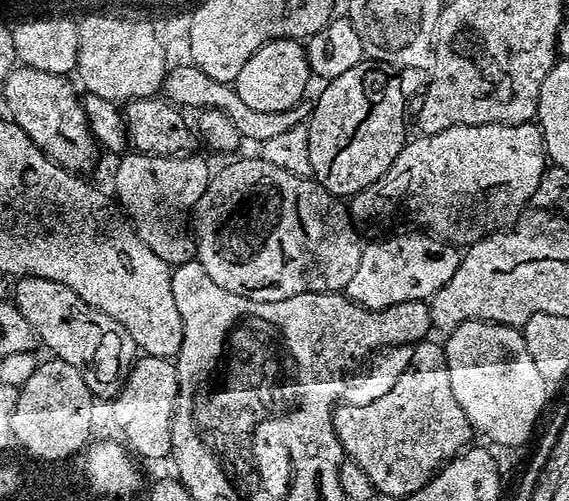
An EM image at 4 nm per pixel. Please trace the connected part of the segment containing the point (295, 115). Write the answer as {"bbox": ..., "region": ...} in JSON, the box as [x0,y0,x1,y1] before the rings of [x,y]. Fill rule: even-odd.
{"bbox":[162,65,312,145],"region":[[[191,65],[176,67],[173,71],[171,68],[165,74],[162,95],[169,103],[180,109],[213,107],[226,113],[226,117],[230,117],[230,121],[234,121],[234,129],[238,129],[241,140],[253,139],[253,144],[256,145],[270,141],[270,137],[281,134],[285,129],[294,129],[294,125],[305,122],[312,113],[312,103],[308,101],[295,103],[290,109],[282,109],[274,113],[263,109],[250,109],[250,105],[246,105],[242,101],[242,97],[238,97],[235,86],[214,81],[210,77],[206,77],[206,73],[202,73]]]}

